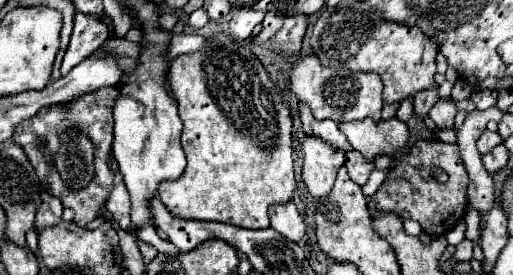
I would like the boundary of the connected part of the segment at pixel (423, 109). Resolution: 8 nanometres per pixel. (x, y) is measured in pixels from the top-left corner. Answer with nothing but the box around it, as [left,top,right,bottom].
[415,85,439,119]

